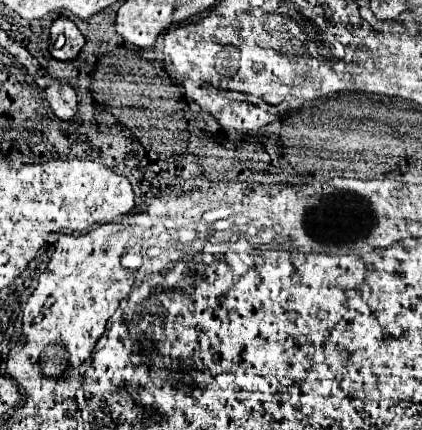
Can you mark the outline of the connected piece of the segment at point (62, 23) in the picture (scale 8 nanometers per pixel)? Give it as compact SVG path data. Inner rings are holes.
M65 16L57 18L51 26L51 44L49 44L49 52L55 60L73 60L77 58L77 54L81 52L85 44L83 34L79 32L79 28L67 20Z

